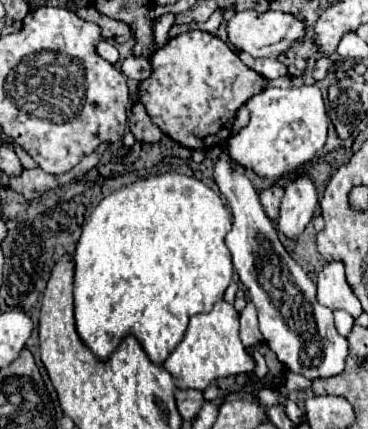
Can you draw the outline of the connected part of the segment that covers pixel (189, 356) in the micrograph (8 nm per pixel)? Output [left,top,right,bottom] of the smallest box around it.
[162,300,254,390]

